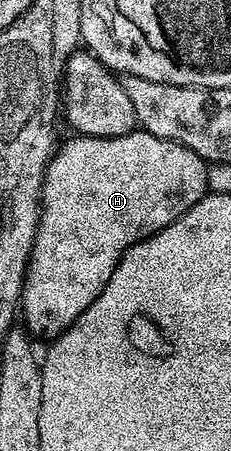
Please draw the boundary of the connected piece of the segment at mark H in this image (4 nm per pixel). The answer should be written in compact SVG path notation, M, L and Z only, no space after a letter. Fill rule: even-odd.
M142 129L130 131L121 137L93 137L92 135L76 134L71 138L75 139L67 139L64 143L62 140L47 162L47 173L43 176L39 228L35 234L31 260L27 263L27 276L23 279L21 319L28 332L36 340L53 341L63 331L67 331L73 325L73 321L77 321L77 317L81 317L81 313L85 313L85 309L89 309L89 305L93 305L93 301L97 301L97 297L101 297L101 289L105 289L105 285L109 285L109 277L113 277L113 269L117 269L121 257L134 243L156 235L158 231L180 219L189 209L193 209L193 205L197 205L197 201L201 201L209 191L207 188L207 170L209 168L207 160L201 158L197 153L193 153L193 149L189 149L177 141L165 141L161 137L153 137L153 133Z

